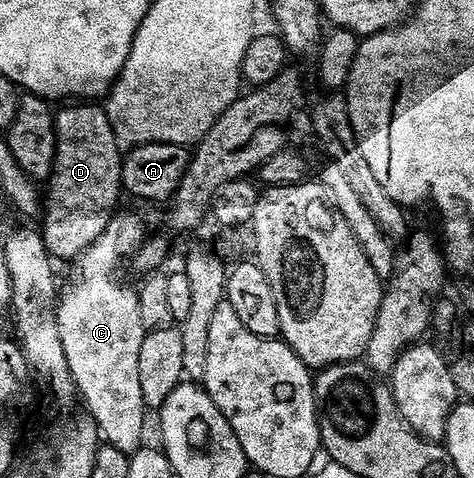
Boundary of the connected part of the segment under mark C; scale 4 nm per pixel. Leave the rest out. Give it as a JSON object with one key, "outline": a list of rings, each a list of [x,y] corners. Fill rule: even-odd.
{"outline":[[[121,211],[119,214],[113,215],[111,222],[106,226],[106,230],[100,235],[91,246],[84,251],[80,256],[76,257],[72,268],[72,281],[63,288],[58,296],[58,303],[54,309],[56,313],[56,325],[60,331],[62,338],[62,350],[66,350],[66,362],[70,366],[70,374],[76,383],[76,390],[79,399],[84,399],[87,415],[92,417],[92,421],[96,423],[97,428],[100,430],[100,435],[107,443],[114,445],[118,450],[127,452],[129,454],[136,451],[141,447],[144,436],[144,415],[146,409],[142,402],[142,386],[138,386],[138,350],[142,350],[142,338],[144,337],[146,329],[142,324],[141,311],[139,309],[139,294],[135,287],[131,288],[130,285],[124,281],[124,264],[126,268],[126,261],[131,257],[132,253],[144,243],[146,239],[146,231],[144,232],[144,224],[136,216],[131,216],[130,213]]]}

